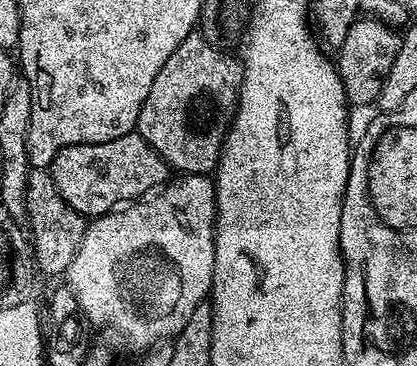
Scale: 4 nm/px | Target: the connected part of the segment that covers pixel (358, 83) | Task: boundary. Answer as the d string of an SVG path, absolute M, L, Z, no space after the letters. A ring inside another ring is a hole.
M373 18L355 20L344 42L336 50L336 67L338 77L346 91L347 105L366 108L377 101L384 78L388 70L392 70L392 62L396 62L396 54L400 54L401 35L384 22Z

